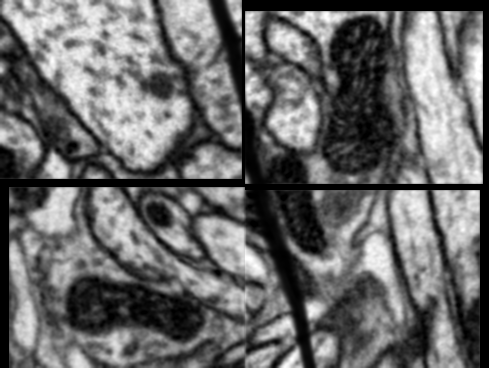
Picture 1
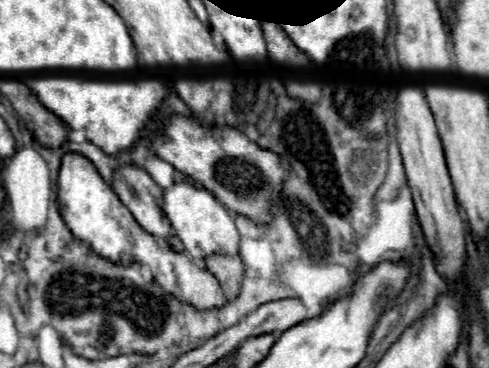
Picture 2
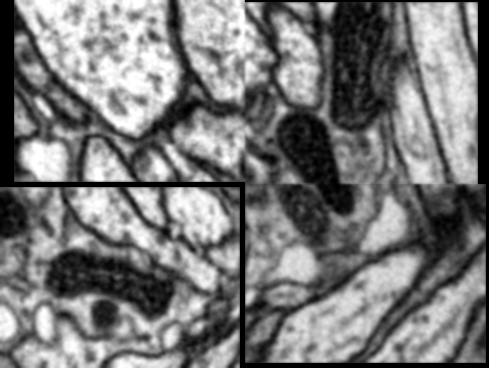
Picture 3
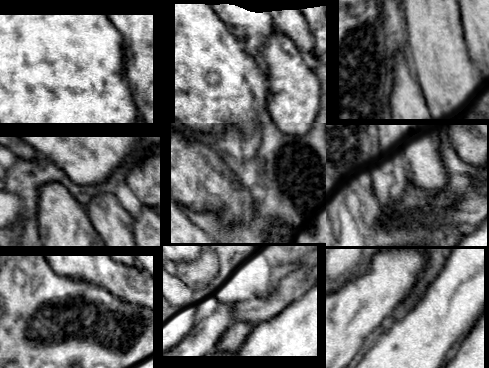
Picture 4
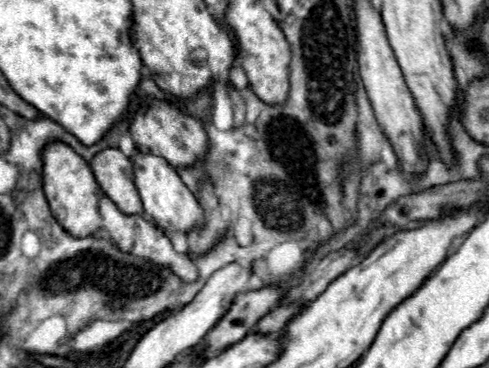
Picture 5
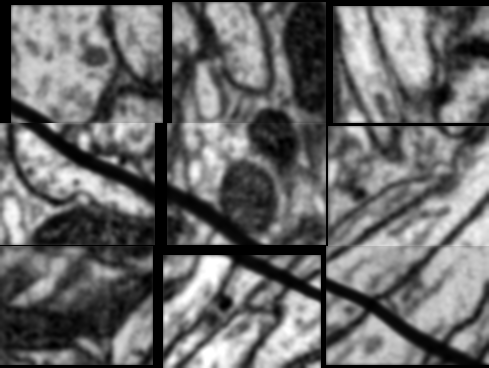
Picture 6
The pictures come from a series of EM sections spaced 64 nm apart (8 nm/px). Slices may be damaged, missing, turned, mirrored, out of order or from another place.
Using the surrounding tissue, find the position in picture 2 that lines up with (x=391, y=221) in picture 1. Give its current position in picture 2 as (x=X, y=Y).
(x=412, y=192)

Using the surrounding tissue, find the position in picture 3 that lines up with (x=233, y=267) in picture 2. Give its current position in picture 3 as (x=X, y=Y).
(x=235, y=265)

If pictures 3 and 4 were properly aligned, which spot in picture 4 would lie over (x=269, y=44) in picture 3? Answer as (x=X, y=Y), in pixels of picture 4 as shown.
(x=273, y=85)

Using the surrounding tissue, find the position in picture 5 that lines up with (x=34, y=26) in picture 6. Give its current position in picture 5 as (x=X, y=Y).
(x=52, y=22)

